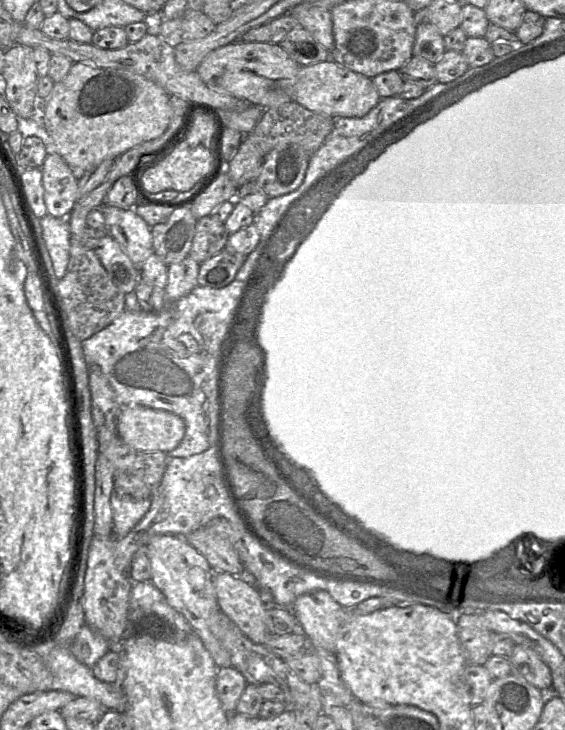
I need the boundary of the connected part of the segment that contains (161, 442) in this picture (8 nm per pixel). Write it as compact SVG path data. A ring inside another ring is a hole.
M121 406L117 431L121 440L143 452L175 449L185 434L185 423L177 415L144 406Z

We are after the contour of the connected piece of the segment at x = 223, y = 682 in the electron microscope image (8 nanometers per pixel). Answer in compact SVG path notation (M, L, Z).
M219 668L216 680L216 690L224 711L227 714L236 713L237 703L247 687L248 682L237 669Z

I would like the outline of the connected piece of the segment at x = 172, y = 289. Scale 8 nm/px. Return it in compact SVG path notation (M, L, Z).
M191 256L179 263L168 265L168 280L165 287L167 301L178 300L198 286L200 264Z

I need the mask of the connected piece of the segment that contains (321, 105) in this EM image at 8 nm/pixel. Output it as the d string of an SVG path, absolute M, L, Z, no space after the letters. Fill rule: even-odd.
M329 59L302 66L294 86L294 101L303 107L328 117L363 117L380 100L372 79L353 72Z

